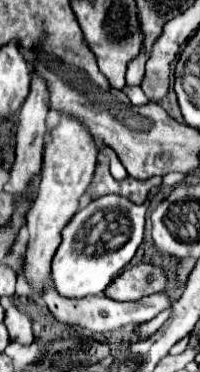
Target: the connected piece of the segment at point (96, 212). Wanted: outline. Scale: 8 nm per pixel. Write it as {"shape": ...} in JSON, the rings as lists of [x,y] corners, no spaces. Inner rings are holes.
{"shape":[[[102,195],[94,199],[86,209],[80,209],[72,217],[72,221],[64,227],[62,247],[58,247],[52,259],[52,279],[56,283],[58,293],[64,297],[78,297],[78,299],[88,297],[88,295],[100,295],[136,255],[136,249],[140,247],[142,235],[144,235],[144,213],[146,213],[146,205],[136,205],[122,195]],[[100,219],[106,219],[106,229],[100,231],[100,235],[96,237],[94,229]]]}

